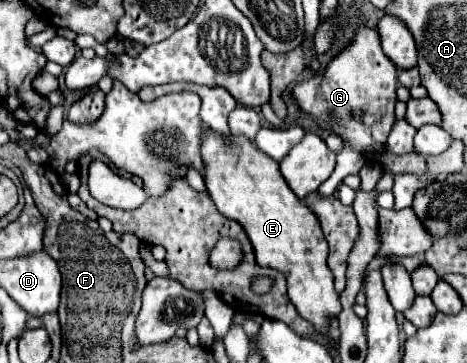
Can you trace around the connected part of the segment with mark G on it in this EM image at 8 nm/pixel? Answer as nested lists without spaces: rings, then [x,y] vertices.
[[[359,24],[351,46],[343,48],[331,58],[321,78],[307,78],[297,82],[293,98],[301,112],[313,114],[329,122],[333,132],[347,140],[355,152],[367,154],[369,148],[385,146],[387,134],[395,124],[397,102],[397,66],[383,54],[379,34],[375,28]]]

